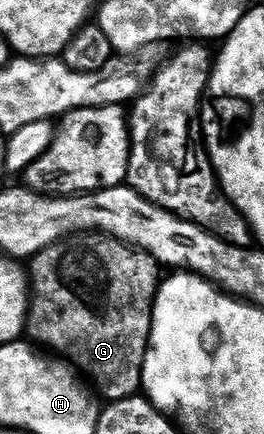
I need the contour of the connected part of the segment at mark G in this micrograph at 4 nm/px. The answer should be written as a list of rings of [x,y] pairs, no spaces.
[[[75,234],[59,240],[39,252],[28,264],[31,293],[30,311],[26,313],[26,332],[31,336],[29,339],[69,362],[87,381],[94,380],[93,387],[99,393],[102,391],[107,401],[139,395],[142,367],[150,348],[154,298],[160,287],[158,271],[160,265],[156,258],[121,240],[115,240],[113,236]]]

